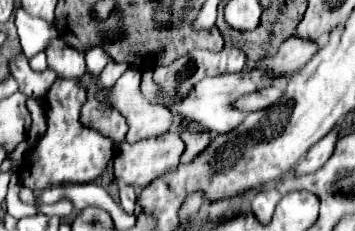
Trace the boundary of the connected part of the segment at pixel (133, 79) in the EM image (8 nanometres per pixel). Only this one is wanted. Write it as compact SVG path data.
M130 66L120 80L112 86L112 102L118 112L126 119L128 132L126 142L136 142L140 138L164 134L174 128L174 118L164 106L154 106L144 100L138 90L142 72Z

